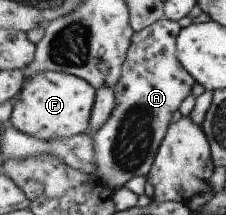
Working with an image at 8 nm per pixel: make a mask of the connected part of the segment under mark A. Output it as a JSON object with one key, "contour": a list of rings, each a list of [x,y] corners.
{"contour":[[[163,18],[134,33],[121,80],[113,88],[116,103],[112,117],[96,133],[91,133],[90,128],[85,132],[95,137],[98,173],[113,190],[125,186],[135,176],[150,174],[173,114],[198,83],[177,56],[181,29],[177,22]]]}

